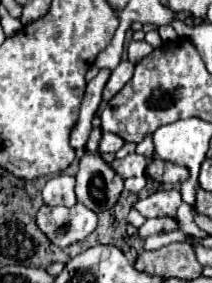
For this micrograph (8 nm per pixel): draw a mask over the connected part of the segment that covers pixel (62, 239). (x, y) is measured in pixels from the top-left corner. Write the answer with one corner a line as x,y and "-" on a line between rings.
76,203
74,207
40,207
38,211
38,227
46,233
46,237
58,245
68,247
72,243
82,241
96,229
96,213

